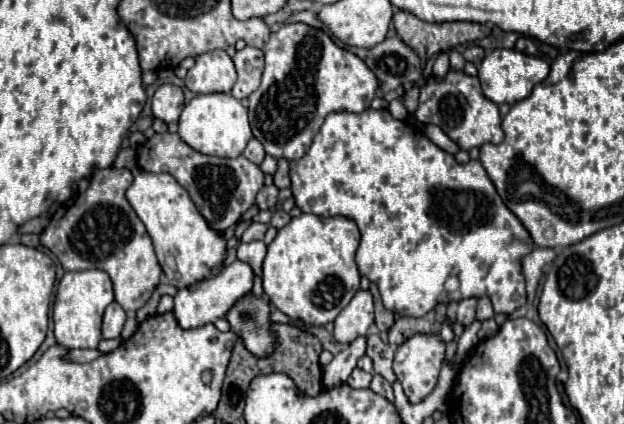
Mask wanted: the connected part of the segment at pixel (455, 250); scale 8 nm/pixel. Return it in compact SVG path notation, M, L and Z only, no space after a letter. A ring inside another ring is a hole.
M368 108L360 114L346 110L328 114L310 150L296 160L296 164L294 160L290 162L290 182L292 196L302 212L322 218L340 214L358 224L362 240L356 252L356 264L362 276L378 284L386 310L420 318L440 302L448 304L460 302L460 298L482 296L488 296L494 312L502 314L512 314L526 304L520 260L530 254L536 244L522 222L506 208L482 164L478 160L458 164L452 154L430 142L420 128L392 118L388 110ZM444 190L464 190L464 202L454 200L462 198L462 194L450 194L452 200L442 202L440 194ZM450 276L458 278L458 288L454 292L446 290L446 280Z

